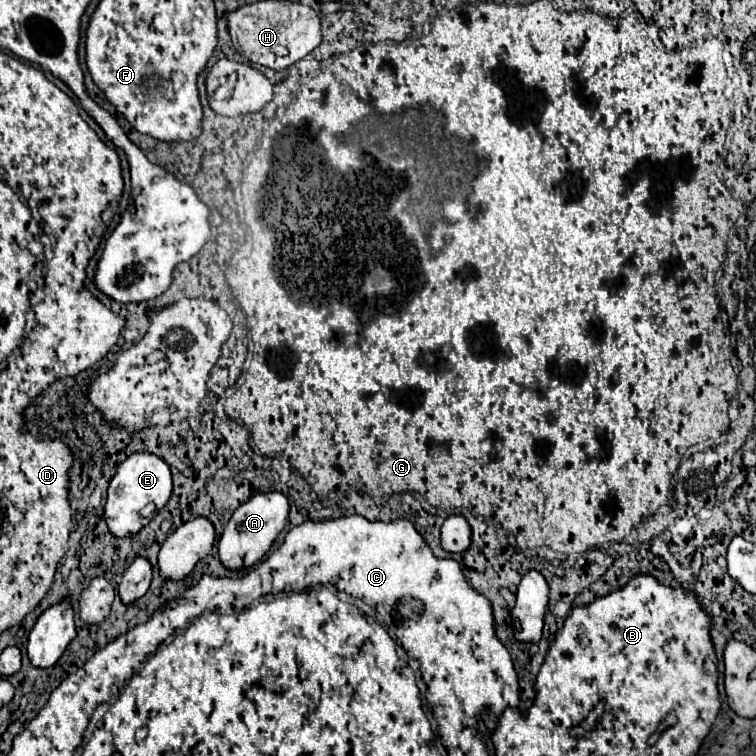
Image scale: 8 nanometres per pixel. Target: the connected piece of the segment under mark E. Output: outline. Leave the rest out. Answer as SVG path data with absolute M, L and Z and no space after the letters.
M133 453L129 455L117 469L115 477L109 483L107 503L105 503L105 521L109 531L115 537L127 537L141 531L149 519L141 517L141 509L147 503L155 503L155 507L165 507L171 497L171 471L169 465L153 453Z

